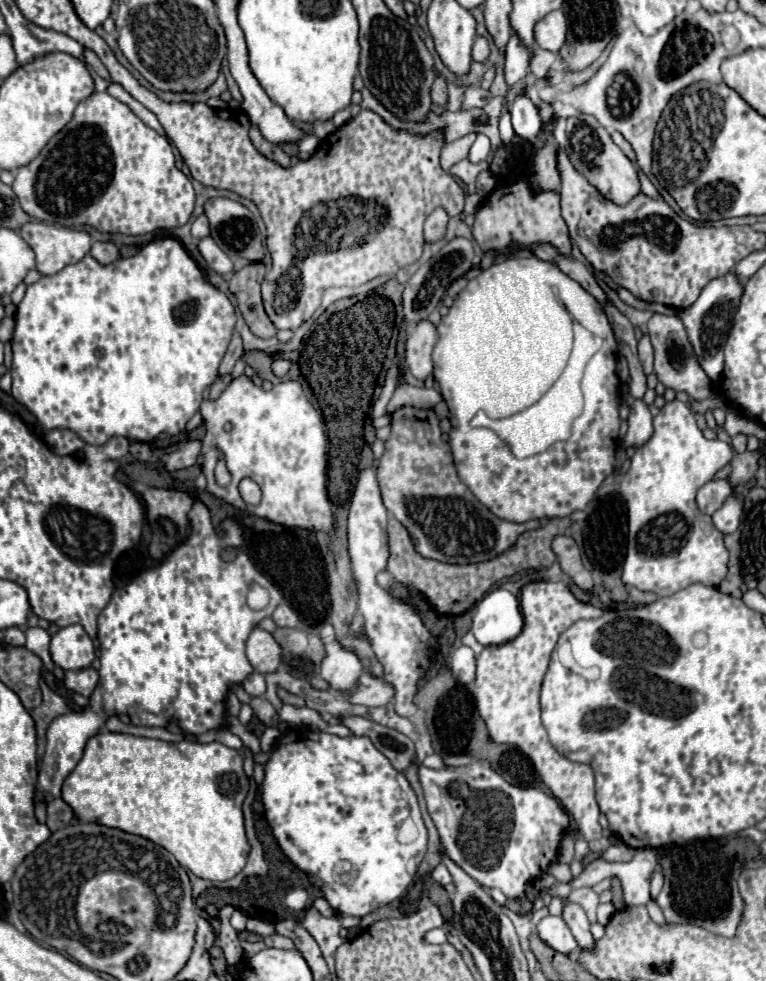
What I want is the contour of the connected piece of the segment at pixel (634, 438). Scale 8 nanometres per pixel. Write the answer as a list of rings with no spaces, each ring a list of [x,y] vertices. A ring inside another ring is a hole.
[[[632,400],[630,416],[628,416],[628,434],[624,438],[626,446],[642,446],[652,436],[652,414],[644,400]]]

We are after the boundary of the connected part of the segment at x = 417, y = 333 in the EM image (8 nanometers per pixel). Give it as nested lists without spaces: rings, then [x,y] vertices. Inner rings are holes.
[[[420,320],[406,340],[406,366],[418,378],[426,380],[432,374],[432,350],[438,340],[436,326],[430,320]]]

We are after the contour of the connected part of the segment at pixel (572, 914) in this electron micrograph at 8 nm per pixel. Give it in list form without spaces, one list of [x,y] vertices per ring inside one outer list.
[[[562,898],[562,902],[564,902],[562,918],[566,920],[568,928],[572,930],[578,946],[580,948],[594,948],[594,938],[590,934],[590,922],[588,922],[584,910],[578,904],[574,904],[574,902],[566,900],[566,898]]]

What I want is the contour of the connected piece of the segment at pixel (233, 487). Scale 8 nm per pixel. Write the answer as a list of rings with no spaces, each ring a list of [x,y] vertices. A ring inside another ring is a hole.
[[[246,376],[234,378],[216,400],[202,402],[200,414],[206,426],[202,458],[208,478],[206,490],[210,494],[248,512],[238,492],[238,482],[248,476],[262,490],[262,500],[258,506],[250,506],[250,514],[282,526],[312,528],[312,532],[332,530],[334,518],[326,492],[326,426],[320,412],[306,398],[300,382],[286,380],[266,392]],[[226,422],[230,422],[234,430],[226,432]],[[220,456],[224,456],[226,468],[232,474],[232,482],[226,488],[218,486],[214,480],[214,468]]]

